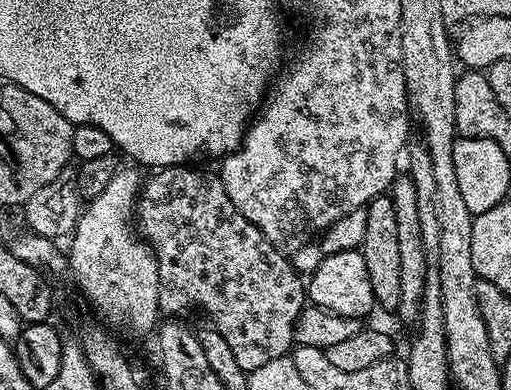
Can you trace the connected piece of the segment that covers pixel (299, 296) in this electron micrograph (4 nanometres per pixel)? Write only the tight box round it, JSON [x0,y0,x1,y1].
[133,166,305,374]

